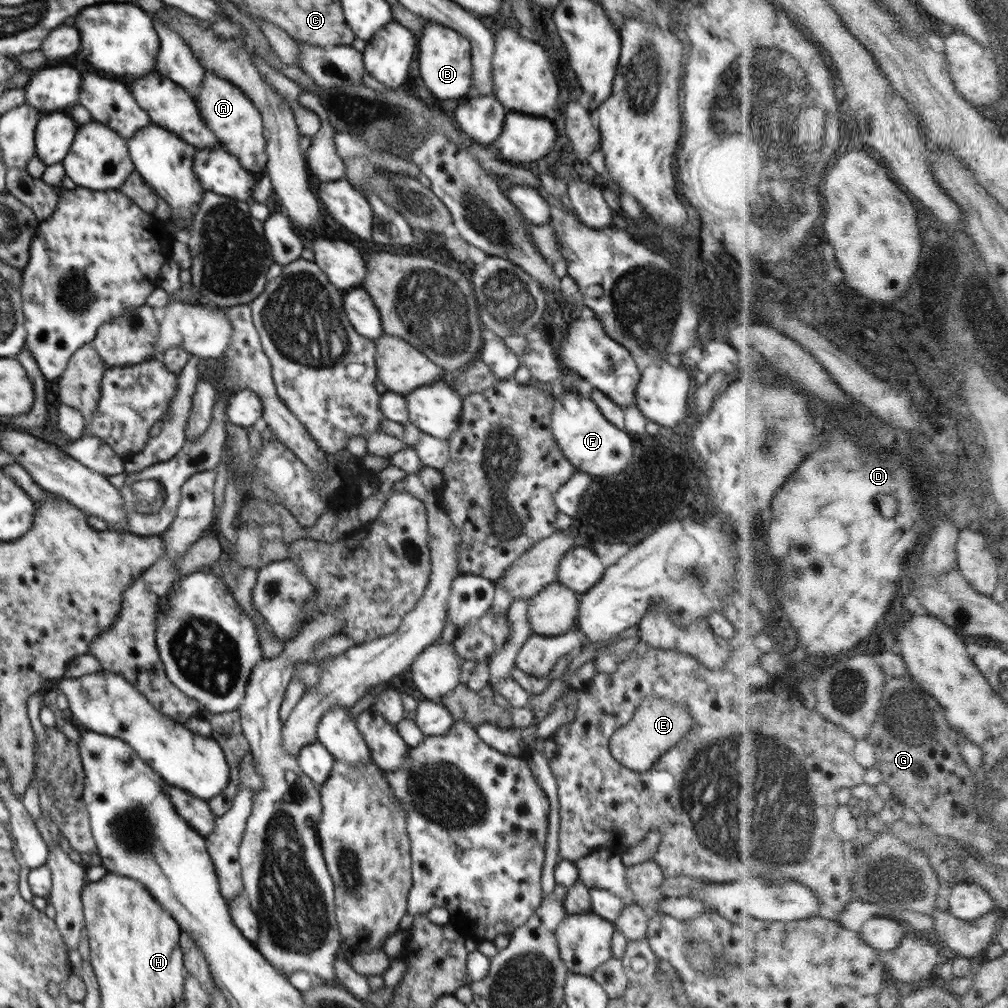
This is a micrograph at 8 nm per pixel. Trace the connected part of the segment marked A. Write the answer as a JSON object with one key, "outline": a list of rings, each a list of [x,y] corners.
{"outline":[[[204,69],[202,85],[194,96],[201,117],[224,149],[233,154],[246,170],[258,177],[264,175],[268,159],[261,112],[254,106],[252,99],[233,82],[213,73],[212,69]]]}

